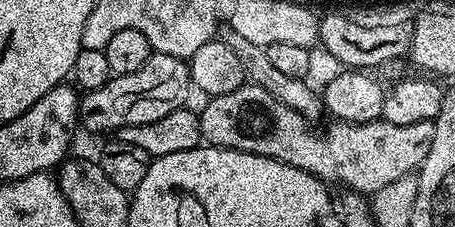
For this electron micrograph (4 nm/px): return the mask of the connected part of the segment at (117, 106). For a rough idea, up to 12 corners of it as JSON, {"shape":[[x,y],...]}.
{"shape":[[153,52],[134,74],[83,93],[79,127],[158,122],[189,91],[185,61]]}

